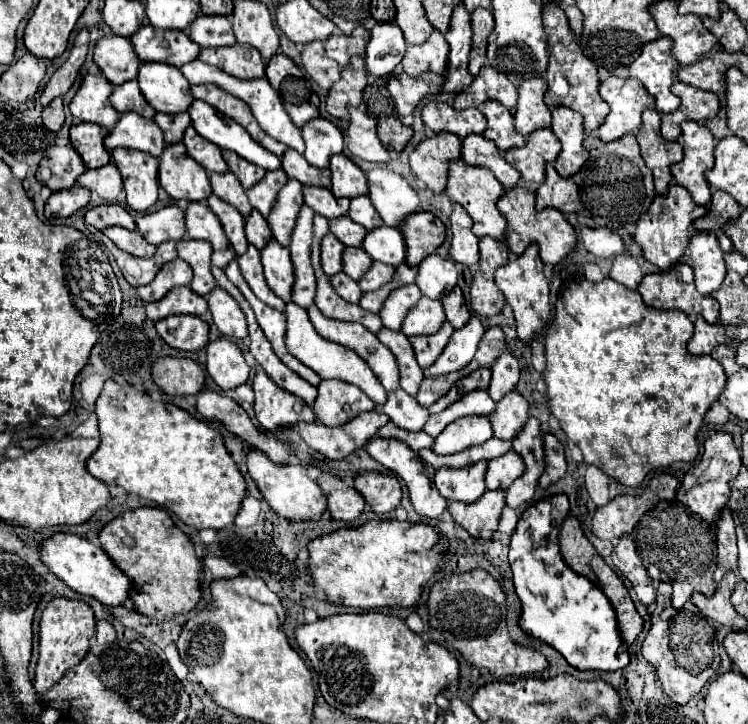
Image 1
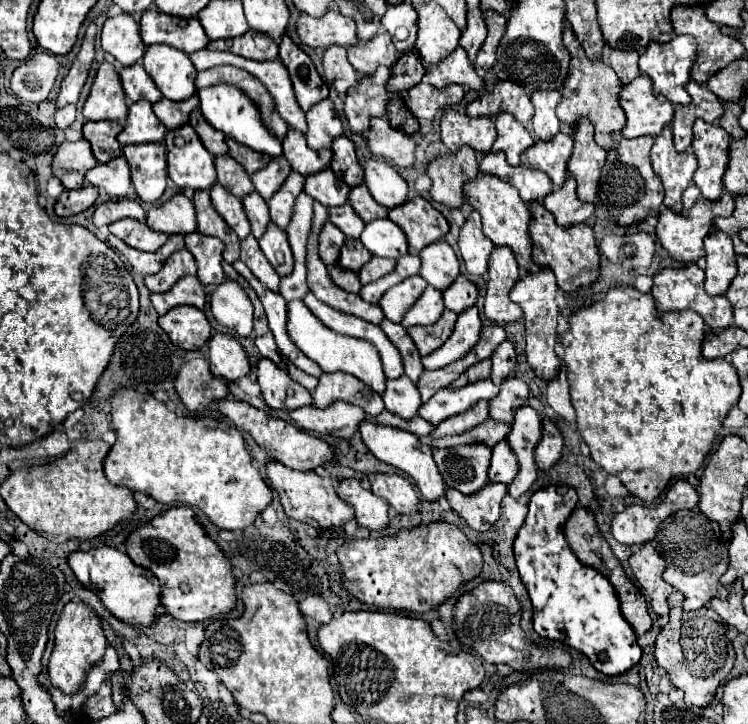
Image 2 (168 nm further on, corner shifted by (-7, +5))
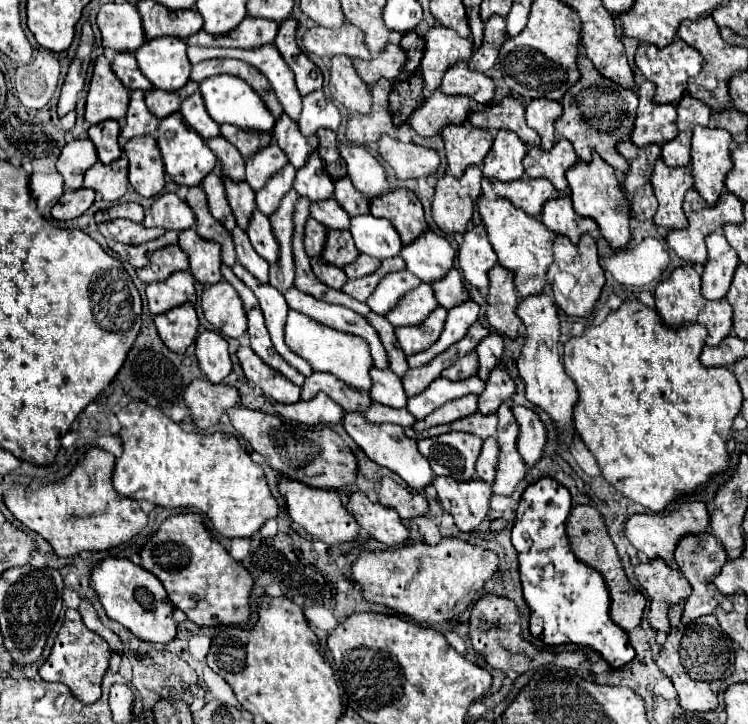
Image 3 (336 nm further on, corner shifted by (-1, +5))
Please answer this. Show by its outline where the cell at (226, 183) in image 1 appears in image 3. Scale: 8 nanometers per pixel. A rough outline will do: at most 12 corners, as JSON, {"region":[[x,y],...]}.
{"region":[[223,136],[207,140],[221,176],[245,182],[245,160]]}

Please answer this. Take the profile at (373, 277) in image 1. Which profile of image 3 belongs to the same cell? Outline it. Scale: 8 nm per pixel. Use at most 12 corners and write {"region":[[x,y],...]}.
{"region":[[359,256],[347,264],[347,278],[373,274],[381,262],[373,256]]}

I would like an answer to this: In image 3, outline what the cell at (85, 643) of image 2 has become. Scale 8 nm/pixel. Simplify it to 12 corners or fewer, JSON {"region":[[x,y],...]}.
{"region":[[67,610],[45,682],[93,704],[109,666],[107,642]]}

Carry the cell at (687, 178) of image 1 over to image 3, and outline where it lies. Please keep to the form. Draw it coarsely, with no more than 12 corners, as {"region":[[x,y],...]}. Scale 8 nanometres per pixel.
{"region":[[697,126],[695,190],[713,206],[731,170],[731,134]]}

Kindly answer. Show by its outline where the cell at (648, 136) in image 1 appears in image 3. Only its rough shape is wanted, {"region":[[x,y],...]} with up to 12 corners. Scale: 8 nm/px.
{"region":[[657,160],[651,184],[659,200],[653,222],[665,230],[687,226],[685,192],[691,168]]}

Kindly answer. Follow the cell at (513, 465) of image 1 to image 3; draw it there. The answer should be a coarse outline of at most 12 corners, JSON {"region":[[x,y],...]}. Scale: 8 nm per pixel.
{"region":[[495,438],[483,442],[477,474],[493,484],[497,474],[499,444]]}

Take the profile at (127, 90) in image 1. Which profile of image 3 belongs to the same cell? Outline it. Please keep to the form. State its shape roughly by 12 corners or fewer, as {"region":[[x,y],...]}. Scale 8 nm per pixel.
{"region":[[115,54],[113,72],[123,86],[147,92],[153,88],[139,72],[135,56]]}

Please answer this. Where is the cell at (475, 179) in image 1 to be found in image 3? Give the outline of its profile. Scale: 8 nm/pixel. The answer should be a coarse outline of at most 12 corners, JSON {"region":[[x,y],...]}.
{"region":[[477,198],[521,296],[543,292],[553,234],[505,198]]}

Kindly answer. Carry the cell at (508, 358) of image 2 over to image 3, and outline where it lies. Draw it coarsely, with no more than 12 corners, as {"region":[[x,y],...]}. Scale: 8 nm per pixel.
{"region":[[489,334],[477,348],[479,378],[489,372],[503,356],[503,338]]}

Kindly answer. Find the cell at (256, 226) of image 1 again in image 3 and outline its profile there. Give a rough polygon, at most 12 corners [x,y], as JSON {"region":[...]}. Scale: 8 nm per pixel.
{"region":[[225,182],[237,226],[247,230],[255,212],[255,192],[247,182]]}

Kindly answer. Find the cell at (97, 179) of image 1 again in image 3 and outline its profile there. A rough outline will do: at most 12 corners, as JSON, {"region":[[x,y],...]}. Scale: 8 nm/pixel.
{"region":[[127,158],[93,164],[85,188],[117,202],[127,192]]}

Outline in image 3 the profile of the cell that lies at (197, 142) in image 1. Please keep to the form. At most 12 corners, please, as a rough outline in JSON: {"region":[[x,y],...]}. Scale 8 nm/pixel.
{"region":[[199,92],[181,104],[187,124],[205,140],[219,134]]}

